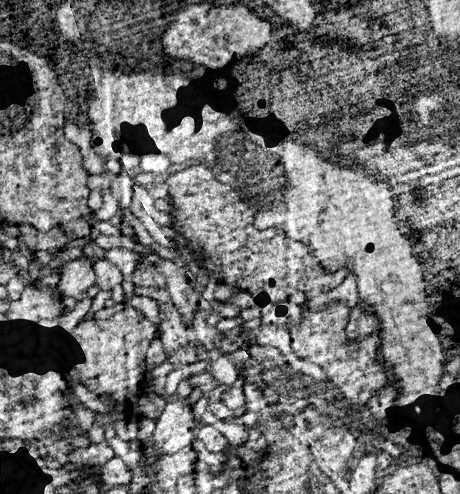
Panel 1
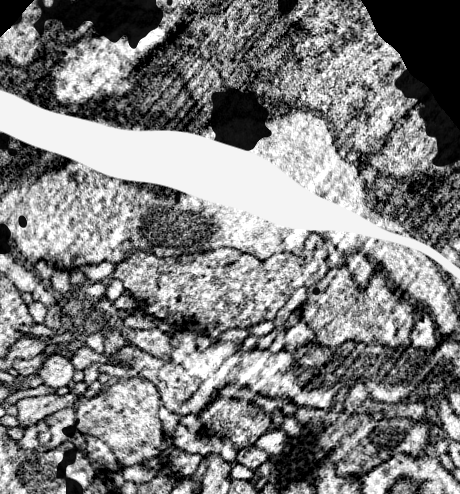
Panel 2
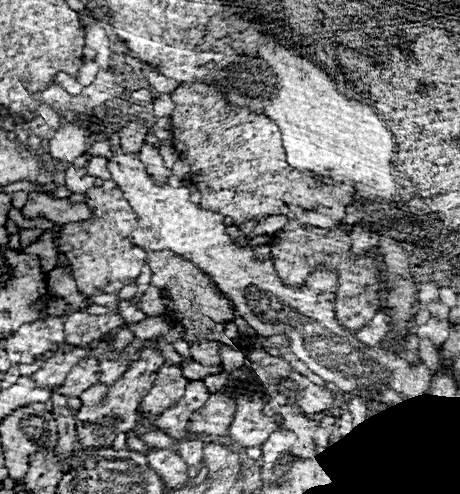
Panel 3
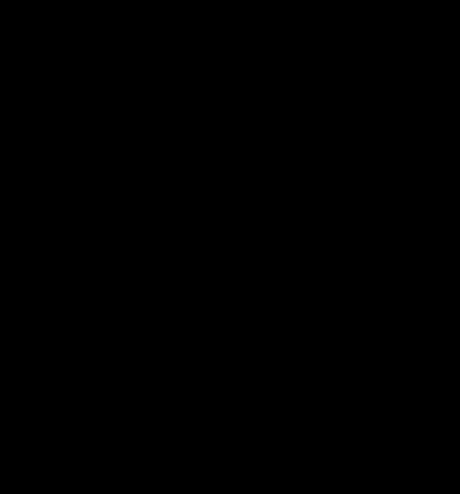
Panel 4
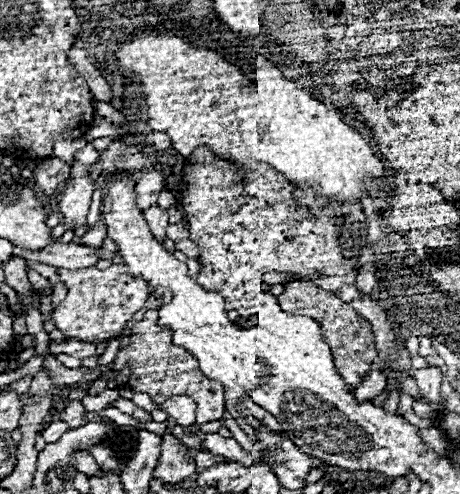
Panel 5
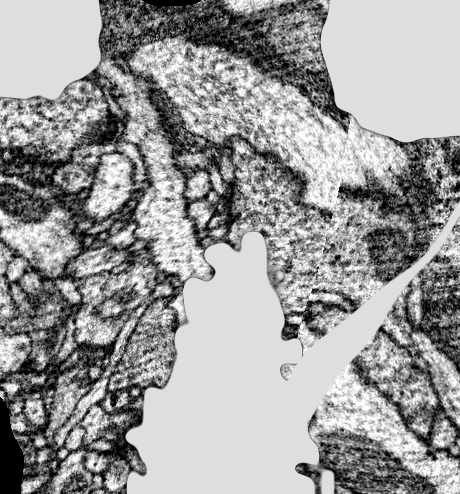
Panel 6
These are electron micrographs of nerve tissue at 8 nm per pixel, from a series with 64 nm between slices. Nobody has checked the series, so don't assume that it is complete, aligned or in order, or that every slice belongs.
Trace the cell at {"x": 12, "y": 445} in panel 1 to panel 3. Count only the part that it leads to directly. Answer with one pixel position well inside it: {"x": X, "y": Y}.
{"x": 1, "y": 362}

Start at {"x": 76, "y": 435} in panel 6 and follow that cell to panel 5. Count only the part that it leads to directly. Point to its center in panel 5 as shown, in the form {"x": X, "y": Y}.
{"x": 53, "y": 433}

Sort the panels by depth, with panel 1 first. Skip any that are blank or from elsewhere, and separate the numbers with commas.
1, 2, 3, 5, 6

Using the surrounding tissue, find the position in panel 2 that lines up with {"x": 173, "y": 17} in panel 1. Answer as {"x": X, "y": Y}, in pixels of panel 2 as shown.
{"x": 56, "y": 78}

